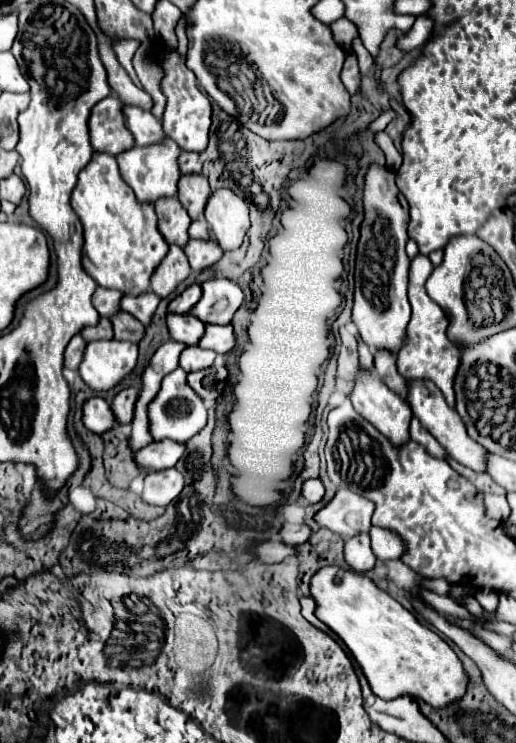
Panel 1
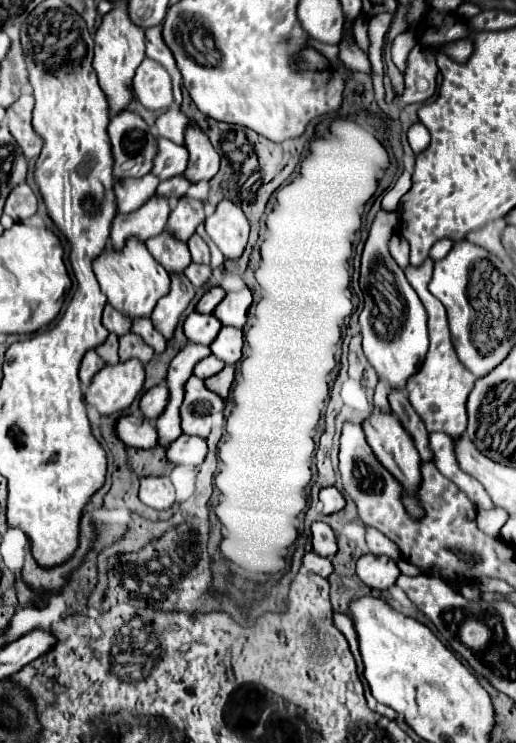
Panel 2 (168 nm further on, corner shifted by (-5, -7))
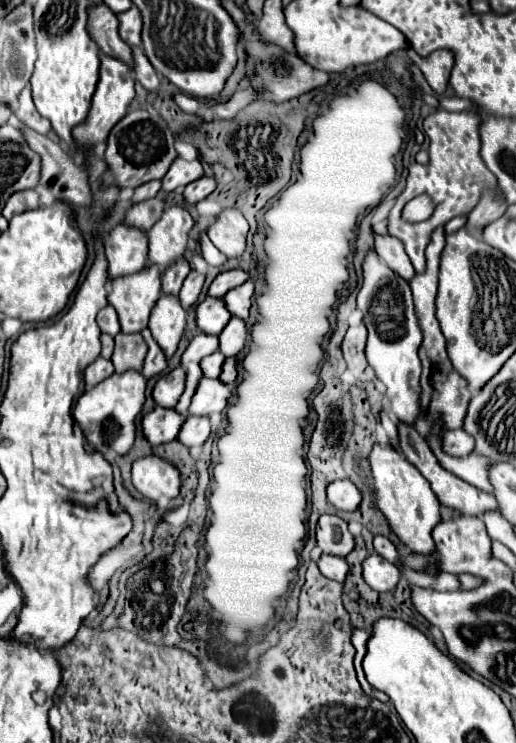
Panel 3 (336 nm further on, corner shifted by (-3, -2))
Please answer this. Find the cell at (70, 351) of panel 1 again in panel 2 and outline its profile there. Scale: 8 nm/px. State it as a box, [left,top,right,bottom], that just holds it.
[79,349,105,391]

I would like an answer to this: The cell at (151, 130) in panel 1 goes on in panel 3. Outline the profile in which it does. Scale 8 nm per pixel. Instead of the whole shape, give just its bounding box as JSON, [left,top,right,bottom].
[163,156,203,194]

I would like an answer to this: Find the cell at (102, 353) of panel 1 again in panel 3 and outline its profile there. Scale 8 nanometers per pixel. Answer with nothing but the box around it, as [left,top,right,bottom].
[73,370,145,456]

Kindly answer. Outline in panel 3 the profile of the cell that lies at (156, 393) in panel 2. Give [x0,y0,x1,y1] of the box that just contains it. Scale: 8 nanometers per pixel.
[153,366,185,408]

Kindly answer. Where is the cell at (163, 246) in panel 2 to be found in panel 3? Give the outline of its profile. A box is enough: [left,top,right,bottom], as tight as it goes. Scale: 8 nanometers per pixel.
[161,260,189,296]

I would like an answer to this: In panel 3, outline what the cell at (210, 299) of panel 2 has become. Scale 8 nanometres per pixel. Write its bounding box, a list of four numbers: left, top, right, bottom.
[209,270,251,298]

